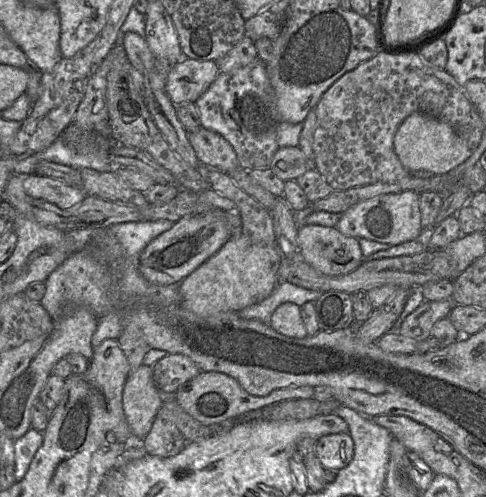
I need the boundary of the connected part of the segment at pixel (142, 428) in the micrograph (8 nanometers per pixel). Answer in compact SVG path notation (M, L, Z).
M142 364L131 371L123 389L123 411L133 436L143 440L150 430L152 423L162 406L164 396L154 382L153 369Z

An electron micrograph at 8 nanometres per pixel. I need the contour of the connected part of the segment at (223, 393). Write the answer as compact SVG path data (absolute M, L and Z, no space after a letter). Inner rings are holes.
M200 372L183 384L172 398L194 419L206 426L214 426L245 417L255 411L289 400L313 398L311 386L282 388L267 396L253 396L246 392L237 380L219 372Z

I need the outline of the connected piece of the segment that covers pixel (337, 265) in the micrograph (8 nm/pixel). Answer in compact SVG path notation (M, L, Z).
M301 225L297 244L302 260L325 275L345 275L364 262L359 239L343 235L336 227Z

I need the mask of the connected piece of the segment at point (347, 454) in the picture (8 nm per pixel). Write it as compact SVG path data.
M348 433L322 436L316 440L315 456L325 469L339 472L352 461L354 442Z

